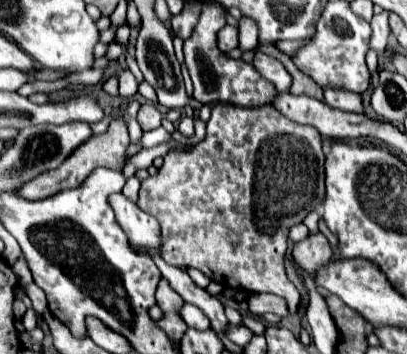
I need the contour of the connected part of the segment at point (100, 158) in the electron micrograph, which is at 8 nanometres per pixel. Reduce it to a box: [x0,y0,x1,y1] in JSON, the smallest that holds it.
[16,119,130,199]

